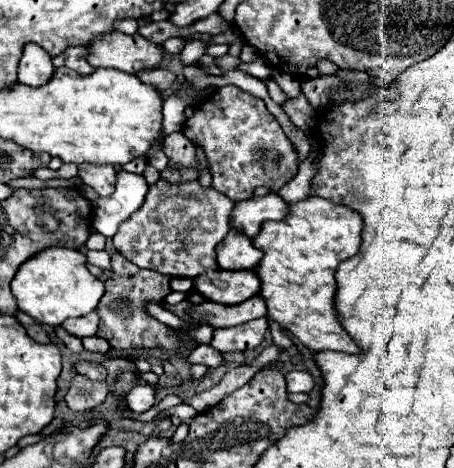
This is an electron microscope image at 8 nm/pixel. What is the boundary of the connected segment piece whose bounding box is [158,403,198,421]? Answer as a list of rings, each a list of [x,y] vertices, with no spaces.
[[[181,403],[175,407],[172,407],[170,409],[164,410],[158,414],[158,417],[160,419],[163,419],[165,417],[172,417],[177,416],[178,418],[181,418],[181,420],[188,421],[191,418],[195,417],[198,413],[196,410],[191,407],[190,405],[187,405],[185,403]]]

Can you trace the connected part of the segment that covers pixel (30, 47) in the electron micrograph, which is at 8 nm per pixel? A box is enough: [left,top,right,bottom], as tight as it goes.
[19,44,53,86]

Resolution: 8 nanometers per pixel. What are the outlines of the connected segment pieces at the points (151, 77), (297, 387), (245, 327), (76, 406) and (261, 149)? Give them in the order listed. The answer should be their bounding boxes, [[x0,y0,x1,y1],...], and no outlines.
[[137,68,177,92],[285,372,315,392],[211,318,269,352],[65,376,109,412],[183,86,297,202]]

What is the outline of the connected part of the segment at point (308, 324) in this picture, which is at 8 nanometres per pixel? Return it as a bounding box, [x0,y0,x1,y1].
[253,198,363,352]

